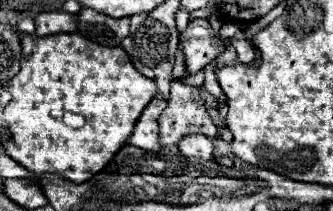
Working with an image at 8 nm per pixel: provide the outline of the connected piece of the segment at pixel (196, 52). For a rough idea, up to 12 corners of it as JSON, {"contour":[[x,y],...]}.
{"contour":[[194,18],[180,34],[188,74],[224,50],[208,20]]}

